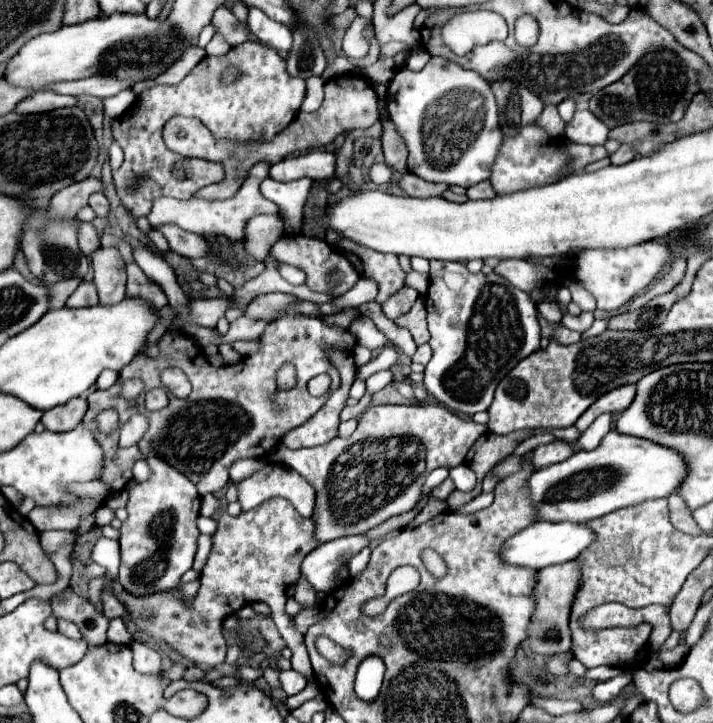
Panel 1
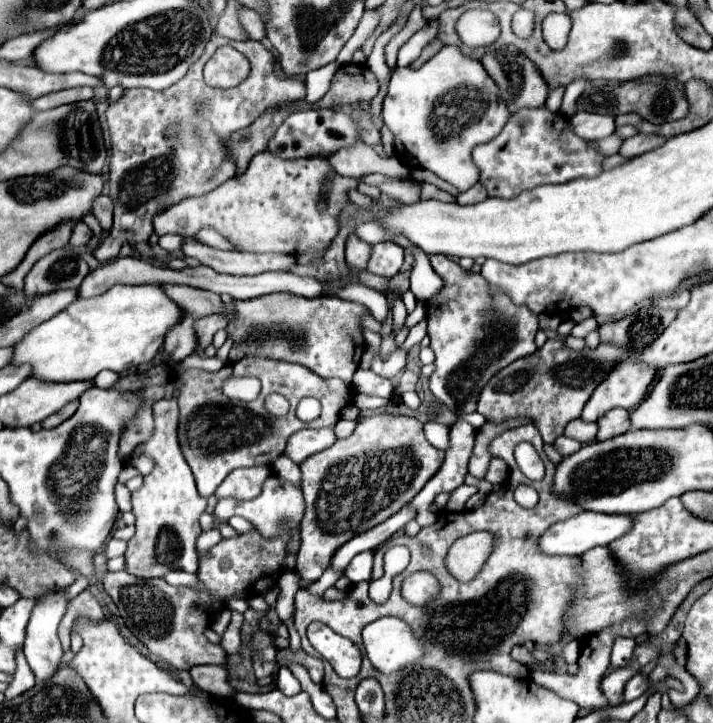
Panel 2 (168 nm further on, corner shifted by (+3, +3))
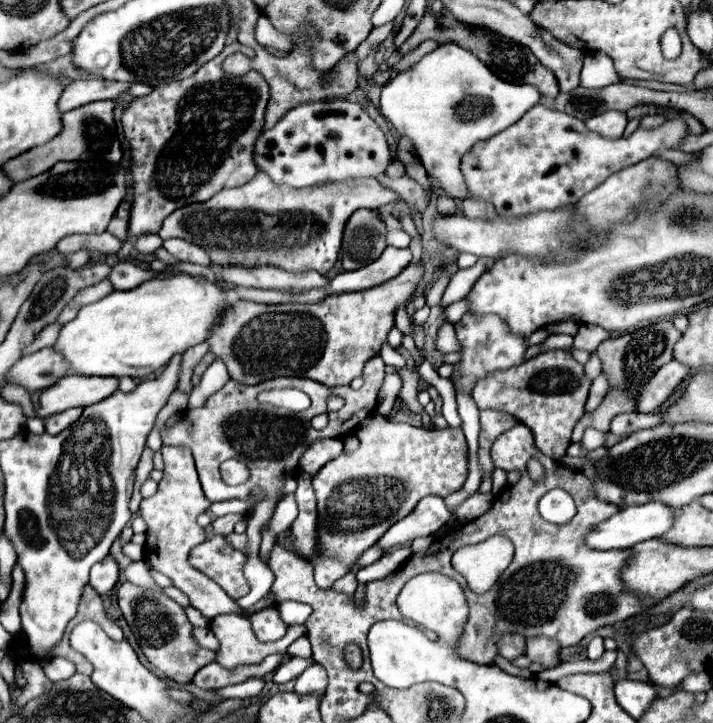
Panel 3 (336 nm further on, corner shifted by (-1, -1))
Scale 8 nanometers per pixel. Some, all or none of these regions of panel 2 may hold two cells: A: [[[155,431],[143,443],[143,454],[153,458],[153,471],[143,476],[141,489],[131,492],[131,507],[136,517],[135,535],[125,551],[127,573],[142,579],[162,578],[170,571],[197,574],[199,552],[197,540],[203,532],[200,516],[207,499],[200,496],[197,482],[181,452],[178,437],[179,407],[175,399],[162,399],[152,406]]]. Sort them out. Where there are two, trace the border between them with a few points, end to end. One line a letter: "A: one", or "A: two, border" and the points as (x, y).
A: one

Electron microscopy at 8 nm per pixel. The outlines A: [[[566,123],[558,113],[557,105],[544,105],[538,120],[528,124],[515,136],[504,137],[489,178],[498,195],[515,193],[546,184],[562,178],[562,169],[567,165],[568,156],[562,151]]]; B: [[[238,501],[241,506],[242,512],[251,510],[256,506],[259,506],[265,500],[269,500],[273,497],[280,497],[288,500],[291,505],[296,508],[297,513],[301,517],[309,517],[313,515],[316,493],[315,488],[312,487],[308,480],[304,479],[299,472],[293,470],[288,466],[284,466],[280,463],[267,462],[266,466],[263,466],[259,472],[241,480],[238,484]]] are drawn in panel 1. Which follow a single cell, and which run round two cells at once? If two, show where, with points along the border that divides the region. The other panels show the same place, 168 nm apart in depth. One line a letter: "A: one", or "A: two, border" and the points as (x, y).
A: two, border (534, 124), (553, 137), (561, 136), (563, 138)
B: one

